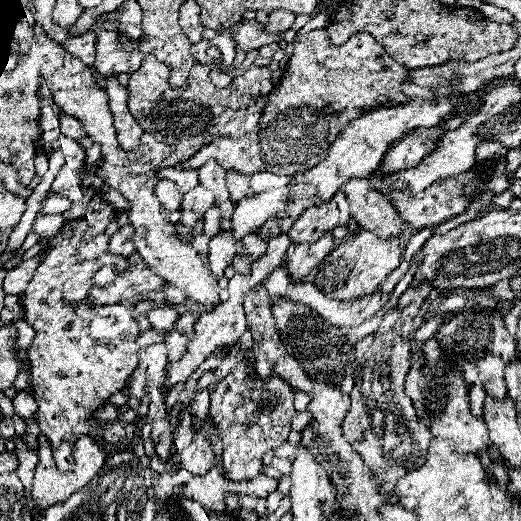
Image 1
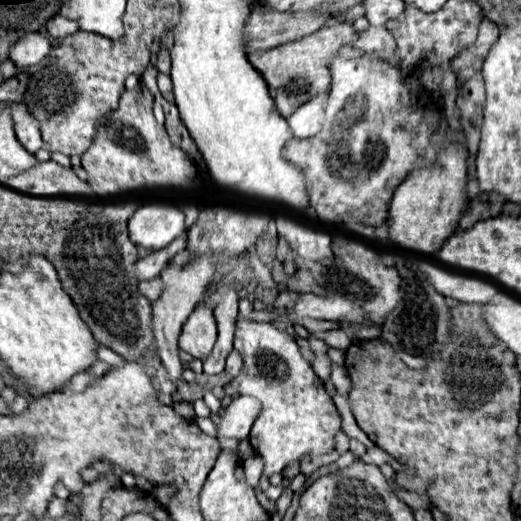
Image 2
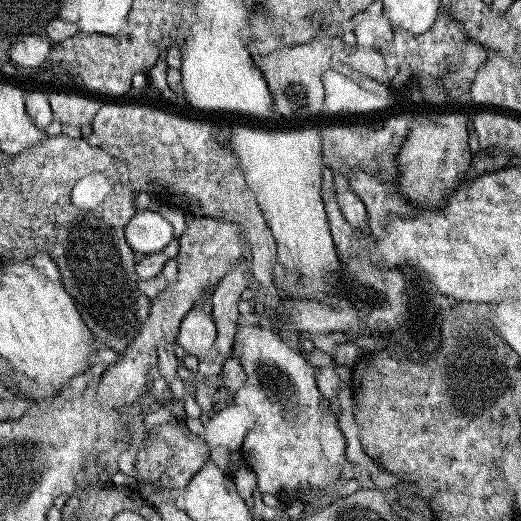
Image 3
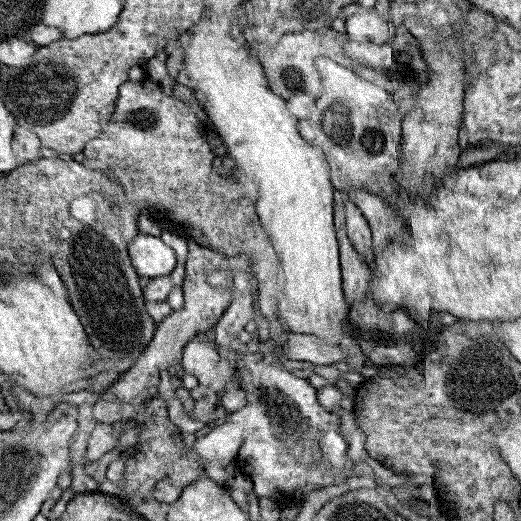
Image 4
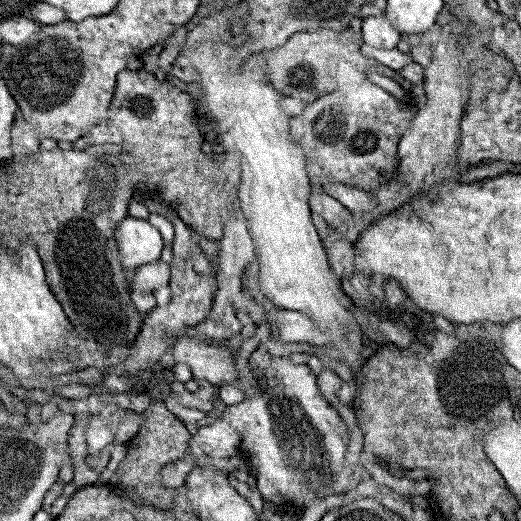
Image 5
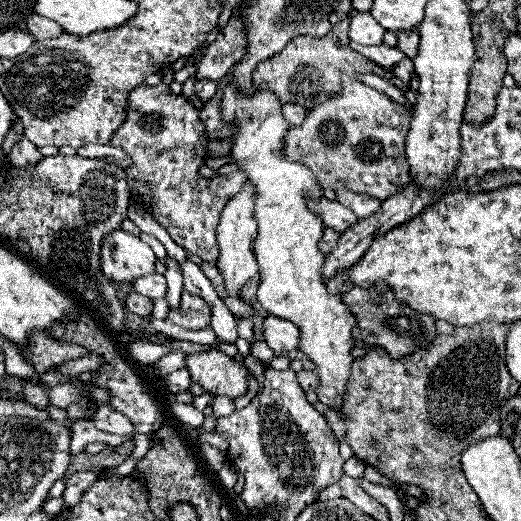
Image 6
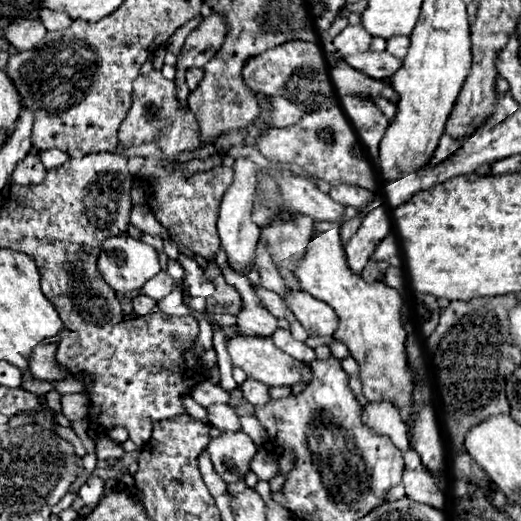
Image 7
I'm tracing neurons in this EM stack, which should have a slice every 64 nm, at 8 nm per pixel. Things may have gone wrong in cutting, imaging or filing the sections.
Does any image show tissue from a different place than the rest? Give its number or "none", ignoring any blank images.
1

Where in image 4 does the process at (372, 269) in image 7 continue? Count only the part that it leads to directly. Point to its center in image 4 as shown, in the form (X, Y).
(356, 276)

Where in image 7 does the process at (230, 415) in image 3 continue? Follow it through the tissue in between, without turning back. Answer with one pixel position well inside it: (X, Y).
(232, 453)

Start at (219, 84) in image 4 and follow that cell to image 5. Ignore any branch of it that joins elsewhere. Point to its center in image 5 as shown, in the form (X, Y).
(275, 184)

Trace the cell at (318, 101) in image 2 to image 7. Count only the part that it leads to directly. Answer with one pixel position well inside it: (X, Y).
(284, 115)

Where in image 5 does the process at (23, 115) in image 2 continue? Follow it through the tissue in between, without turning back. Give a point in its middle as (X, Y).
(23, 144)

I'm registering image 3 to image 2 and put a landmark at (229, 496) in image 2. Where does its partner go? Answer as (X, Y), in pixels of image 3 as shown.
(217, 503)

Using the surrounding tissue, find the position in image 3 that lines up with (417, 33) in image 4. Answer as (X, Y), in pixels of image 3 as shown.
(417, 68)

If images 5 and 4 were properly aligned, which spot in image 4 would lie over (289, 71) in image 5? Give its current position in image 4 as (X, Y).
(282, 75)

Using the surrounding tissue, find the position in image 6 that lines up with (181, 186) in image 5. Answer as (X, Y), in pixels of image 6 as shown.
(173, 212)

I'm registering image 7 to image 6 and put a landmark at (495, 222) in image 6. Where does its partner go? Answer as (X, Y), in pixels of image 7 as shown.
(496, 206)

